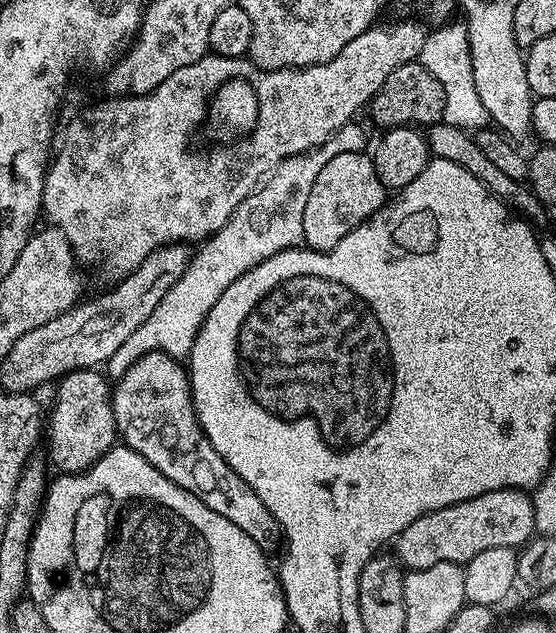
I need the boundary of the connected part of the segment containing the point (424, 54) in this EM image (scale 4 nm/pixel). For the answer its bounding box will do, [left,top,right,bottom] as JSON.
[418,21,490,131]

